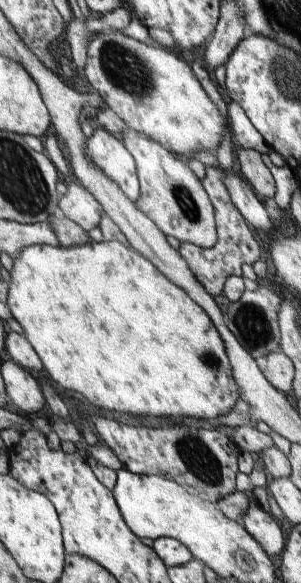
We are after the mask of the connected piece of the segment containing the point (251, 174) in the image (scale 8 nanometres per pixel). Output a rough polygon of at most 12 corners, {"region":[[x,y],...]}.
{"region":[[257,150],[236,152],[239,174],[260,196],[274,197],[272,173]]}

